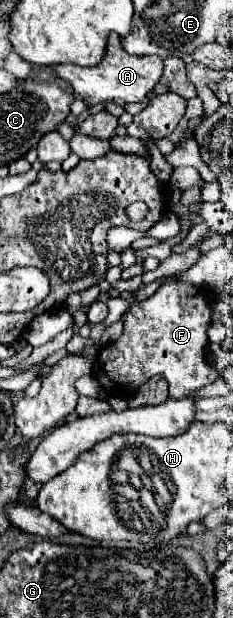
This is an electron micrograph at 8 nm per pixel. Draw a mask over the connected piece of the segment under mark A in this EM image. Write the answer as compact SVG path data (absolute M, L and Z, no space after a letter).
M118 34L108 36L108 48L106 56L98 66L84 68L84 66L72 66L72 64L60 64L56 66L56 74L70 82L74 88L74 104L72 114L78 116L86 112L88 108L104 102L104 100L126 100L126 102L142 102L148 92L154 90L162 76L162 64L164 60L158 56L132 56L122 48L122 38Z

